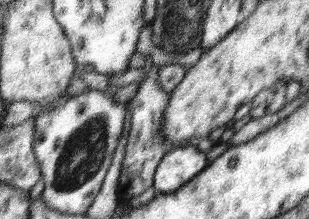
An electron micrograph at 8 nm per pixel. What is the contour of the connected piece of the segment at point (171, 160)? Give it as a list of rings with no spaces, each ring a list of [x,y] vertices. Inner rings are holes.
[[[190,144],[171,149],[159,163],[153,188],[157,194],[173,193],[209,166],[207,153]]]

